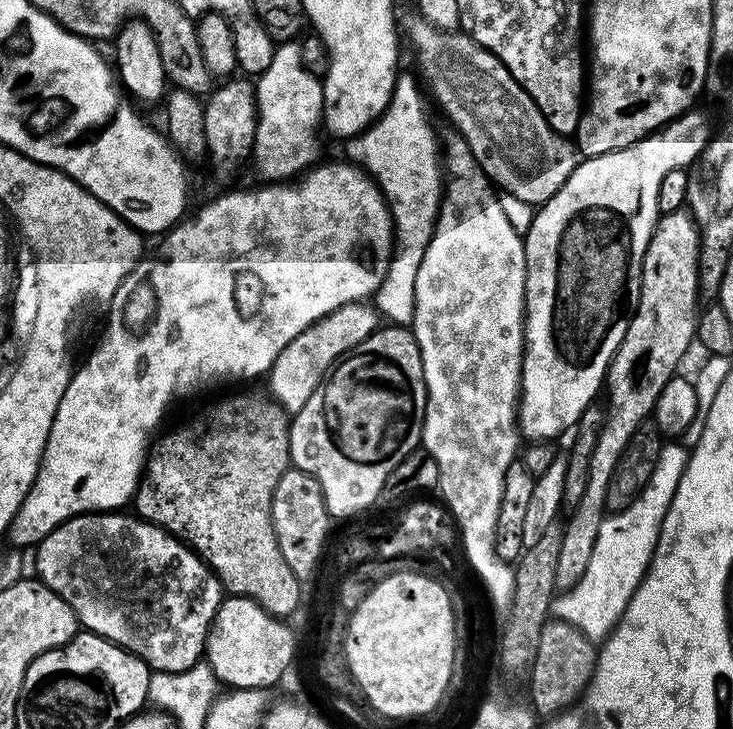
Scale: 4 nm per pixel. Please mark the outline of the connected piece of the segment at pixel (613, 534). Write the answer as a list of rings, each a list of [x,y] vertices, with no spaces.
[[[668,442],[661,447],[660,457],[654,466],[654,474],[650,474],[648,485],[633,504],[626,506],[626,510],[605,515],[598,526],[598,538],[594,542],[590,562],[586,570],[579,573],[577,580],[580,581],[564,597],[561,595],[555,601],[555,615],[585,632],[589,640],[600,642],[607,637],[620,621],[634,590],[640,585],[648,563],[652,561],[660,527],[670,510],[670,502],[686,470],[689,455],[689,449],[680,442]]]

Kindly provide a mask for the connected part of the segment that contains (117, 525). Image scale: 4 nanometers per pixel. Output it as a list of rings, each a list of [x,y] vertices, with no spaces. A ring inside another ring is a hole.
[[[93,510],[84,512],[81,516],[69,516],[46,538],[35,545],[36,572],[40,583],[45,584],[54,594],[58,594],[74,610],[79,627],[86,632],[92,632],[95,636],[106,638],[111,644],[117,644],[120,648],[140,657],[148,665],[152,672],[184,672],[190,670],[196,663],[203,661],[208,646],[208,629],[211,628],[214,618],[218,614],[221,604],[226,599],[226,589],[220,583],[216,573],[204,560],[204,557],[189,546],[179,536],[172,535],[165,528],[159,528],[149,520],[141,520],[135,515],[123,516],[125,513],[120,510]]]

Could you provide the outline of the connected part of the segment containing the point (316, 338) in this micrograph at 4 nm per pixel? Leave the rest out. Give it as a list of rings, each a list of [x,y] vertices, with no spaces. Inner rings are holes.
[[[371,303],[347,304],[326,314],[321,320],[315,320],[310,327],[302,330],[302,334],[298,334],[298,338],[291,340],[280,351],[267,373],[266,381],[268,380],[269,386],[276,391],[275,399],[286,412],[290,414],[300,412],[302,406],[306,406],[310,394],[316,392],[337,361],[353,350],[359,349],[365,340],[371,338],[378,328],[376,316],[378,317],[377,309]]]

